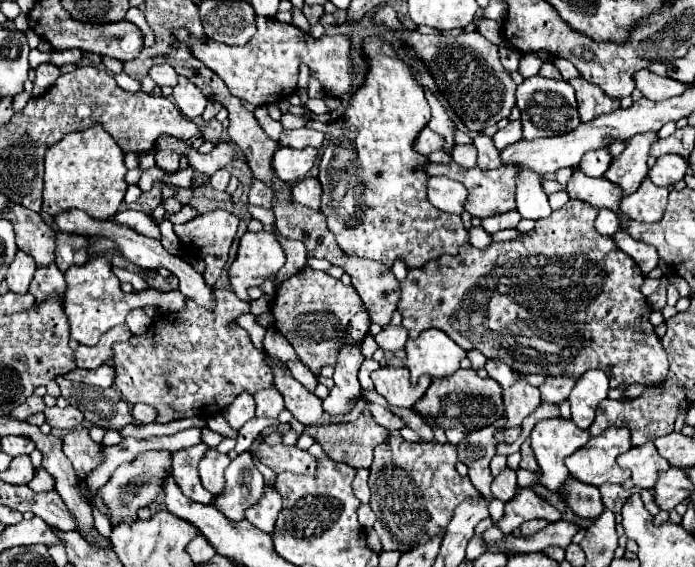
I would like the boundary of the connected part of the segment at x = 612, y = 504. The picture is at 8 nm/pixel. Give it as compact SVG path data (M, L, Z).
M613 483L601 485L599 491L601 491L603 505L605 505L607 509L611 509L613 513L619 513L623 501L627 501L627 497L629 497L629 493L627 493L621 485L613 485Z

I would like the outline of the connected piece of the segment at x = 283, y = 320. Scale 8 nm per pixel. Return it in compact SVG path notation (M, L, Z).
M309 265L279 285L271 313L277 331L287 337L299 359L313 373L319 373L325 365L335 367L341 347L361 345L371 327L371 317L365 311L359 293L353 287L345 287L325 271L311 269Z

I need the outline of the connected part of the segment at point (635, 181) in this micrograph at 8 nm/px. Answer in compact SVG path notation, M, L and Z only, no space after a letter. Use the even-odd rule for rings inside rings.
M637 133L627 141L627 149L621 157L613 159L611 167L607 169L605 177L623 187L623 195L633 193L641 181L647 177L647 157L651 145L657 141L657 133Z

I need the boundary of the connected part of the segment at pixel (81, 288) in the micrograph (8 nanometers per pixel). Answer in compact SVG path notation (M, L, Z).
M97 257L87 261L85 265L73 265L65 273L67 281L67 291L65 291L65 301L63 309L71 327L71 339L79 341L81 345L97 345L103 333L107 333L111 327L125 323L127 315L133 309L153 305L159 311L179 311L185 307L185 295L181 291L169 291L161 293L155 289L149 291L139 291L139 293L125 293L121 289L121 281L113 273L113 265L105 257Z

